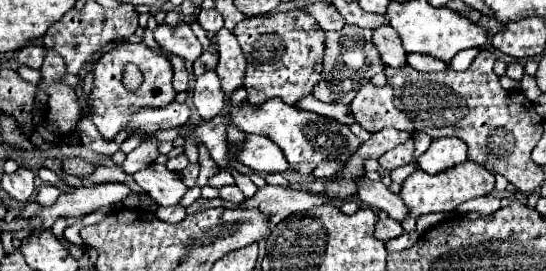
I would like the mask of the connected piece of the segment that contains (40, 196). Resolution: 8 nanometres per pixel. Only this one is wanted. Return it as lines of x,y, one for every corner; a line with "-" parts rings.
44,183
42,187
38,187
38,189
36,189
34,199
36,199
36,203
38,203
38,205
42,205
42,207
50,207
50,203
56,203
56,201
58,201
58,197
60,197
62,193
64,193
64,191
62,191
60,187
54,187
54,185

